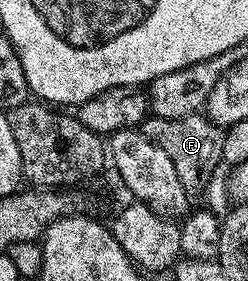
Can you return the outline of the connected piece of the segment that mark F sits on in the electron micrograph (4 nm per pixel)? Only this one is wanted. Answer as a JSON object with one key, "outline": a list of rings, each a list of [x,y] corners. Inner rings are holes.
{"outline":[[[196,113],[180,119],[166,119],[151,115],[143,120],[141,130],[145,137],[149,137],[149,141],[153,141],[153,145],[158,145],[173,160],[173,166],[177,168],[177,177],[187,190],[188,196],[195,197],[206,189],[215,166],[220,166],[223,158],[221,145],[224,128],[211,122],[206,114]]]}

